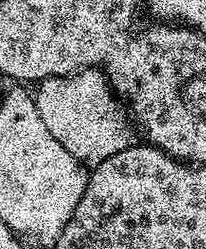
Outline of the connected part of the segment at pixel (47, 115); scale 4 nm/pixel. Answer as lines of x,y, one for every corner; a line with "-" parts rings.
87,70
75,72
73,76
53,76
41,81
37,88
36,99
40,117
44,118
49,133
72,154
72,157
82,161
86,166
104,162
104,158
112,158
112,154
120,154
120,150
130,147
132,137
130,137
131,125
128,123
127,109
120,103
119,97
110,87
109,80
101,71

